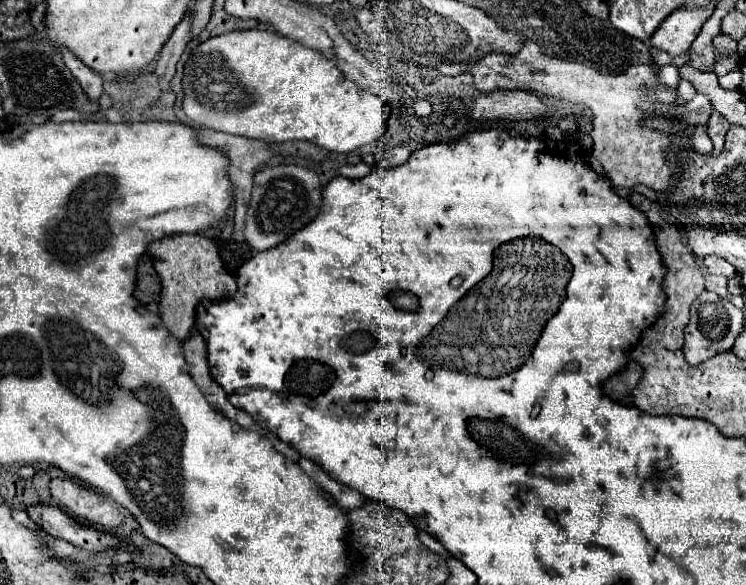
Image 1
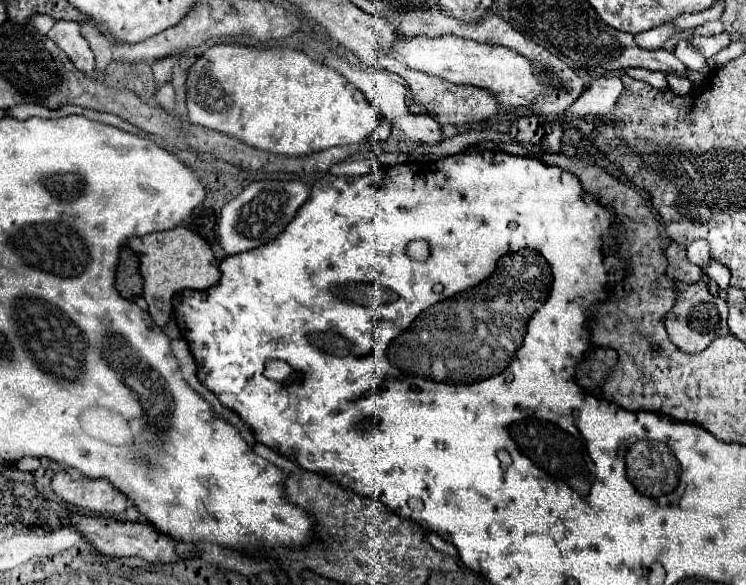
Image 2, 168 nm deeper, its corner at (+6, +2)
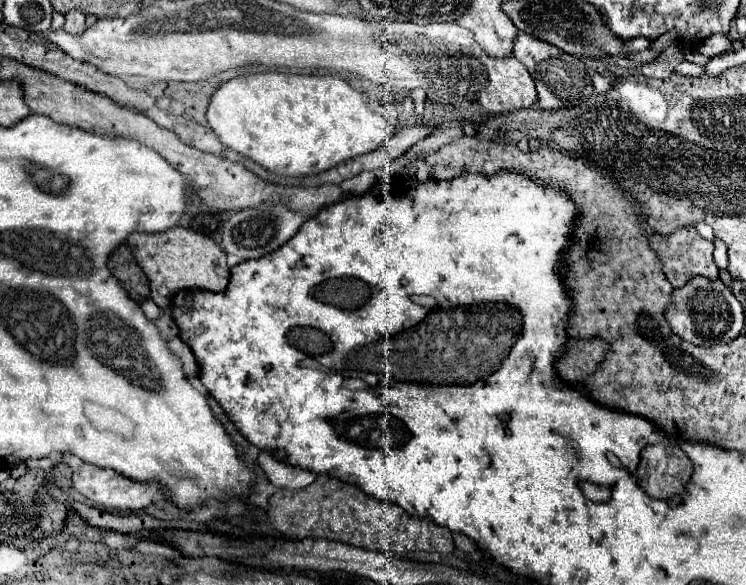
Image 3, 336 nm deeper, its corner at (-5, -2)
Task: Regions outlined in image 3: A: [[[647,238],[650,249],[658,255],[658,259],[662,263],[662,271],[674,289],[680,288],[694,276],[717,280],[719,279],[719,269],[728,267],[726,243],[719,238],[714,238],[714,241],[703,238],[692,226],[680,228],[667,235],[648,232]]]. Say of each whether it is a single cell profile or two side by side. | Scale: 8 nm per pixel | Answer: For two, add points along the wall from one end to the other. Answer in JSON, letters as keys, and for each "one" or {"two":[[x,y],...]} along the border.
{"A":{"two":[[713,241],[712,258],[719,268]]}}

